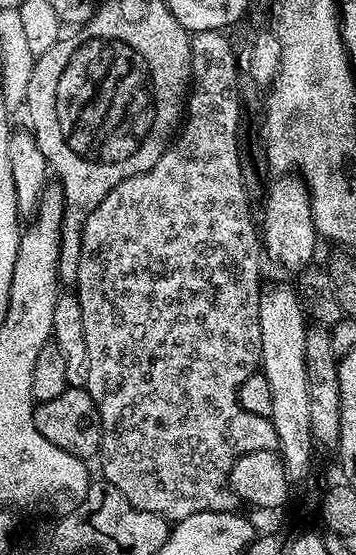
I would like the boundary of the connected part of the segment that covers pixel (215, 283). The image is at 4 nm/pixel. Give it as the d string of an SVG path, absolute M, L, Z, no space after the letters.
M198 30L191 35L192 81L190 83L190 93L186 99L186 117L183 119L182 129L169 145L167 152L158 160L158 164L154 164L154 168L150 168L138 176L130 176L130 180L122 180L122 184L118 184L108 193L106 200L102 200L102 204L98 204L98 208L94 208L94 212L90 212L90 216L84 225L84 232L78 238L78 242L80 242L80 259L76 262L76 287L74 287L74 293L76 299L82 304L82 328L86 328L86 356L90 364L86 389L98 408L98 416L102 424L102 440L100 441L100 453L98 455L100 470L104 473L101 475L103 481L109 482L114 488L118 488L118 492L122 492L122 496L126 496L126 500L131 506L138 508L142 512L154 512L158 516L168 519L169 523L172 524L181 522L186 516L194 516L198 512L206 512L207 510L235 511L238 506L238 499L233 490L228 487L228 473L234 464L234 460L238 460L246 452L276 450L280 444L278 432L274 432L272 419L254 416L250 412L246 412L238 400L242 380L246 380L251 374L257 373L258 367L261 365L260 295L262 285L260 286L260 258L262 262L262 238L258 233L257 223L256 226L252 223L252 210L248 207L248 190L244 187L244 170L240 167L240 138L236 135L240 130L240 74L242 78L242 70L241 67L240 70L236 67L236 50L232 47L232 42L226 35L227 33L224 30Z

